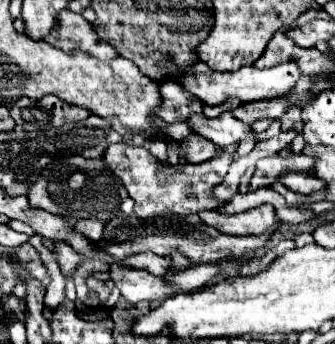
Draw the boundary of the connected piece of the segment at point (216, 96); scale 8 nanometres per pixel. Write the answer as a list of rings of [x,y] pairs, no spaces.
[[[287,61],[281,63],[277,67],[271,69],[257,69],[257,67],[243,67],[231,73],[215,73],[213,69],[209,69],[205,63],[195,63],[191,67],[191,71],[183,77],[179,77],[183,87],[187,91],[191,91],[191,95],[199,97],[203,103],[207,105],[219,105],[223,103],[227,97],[239,97],[241,101],[259,101],[259,99],[277,99],[277,97],[289,97],[291,89],[295,87],[297,79],[299,79],[299,67],[295,61]]]

